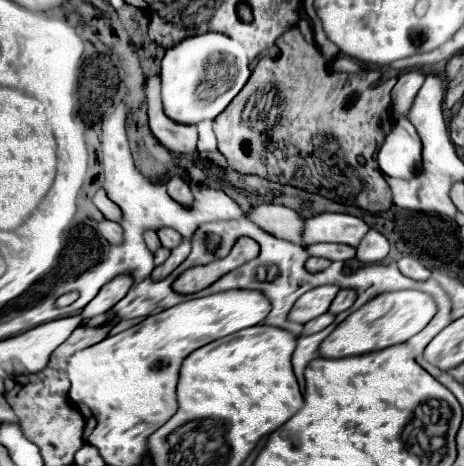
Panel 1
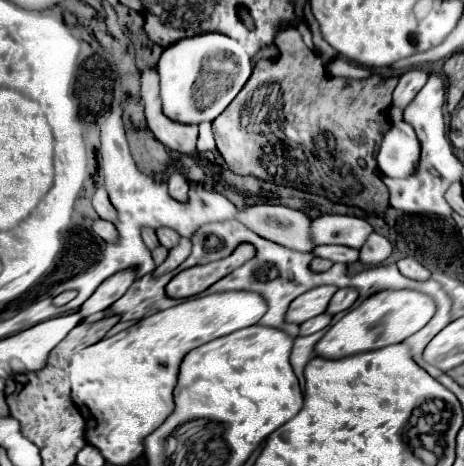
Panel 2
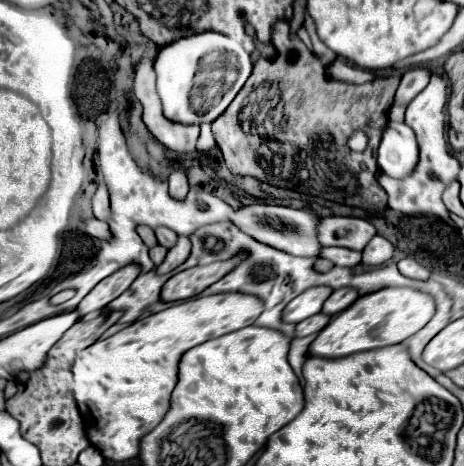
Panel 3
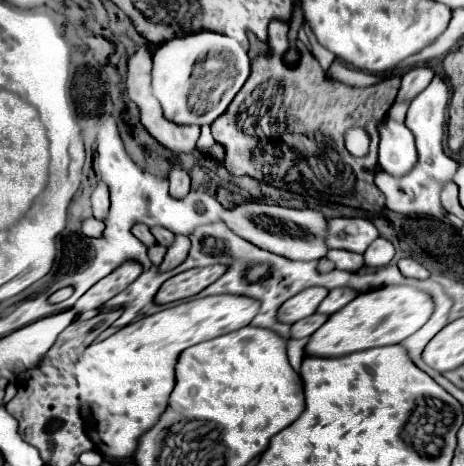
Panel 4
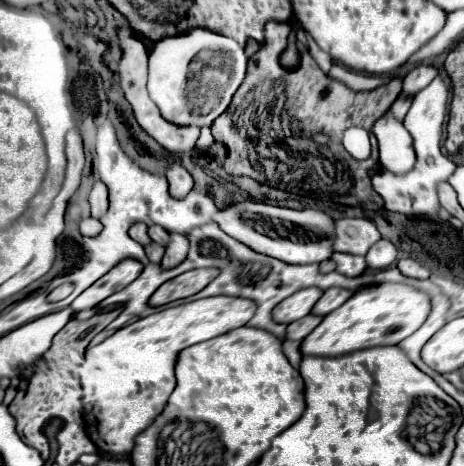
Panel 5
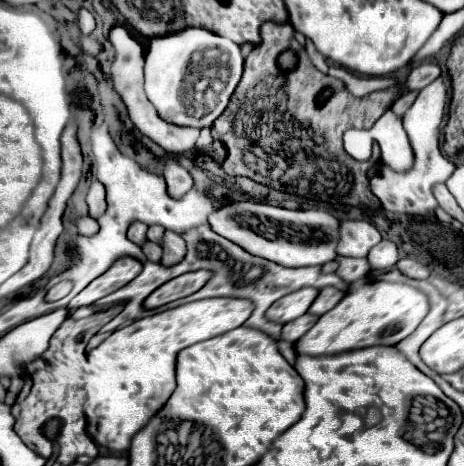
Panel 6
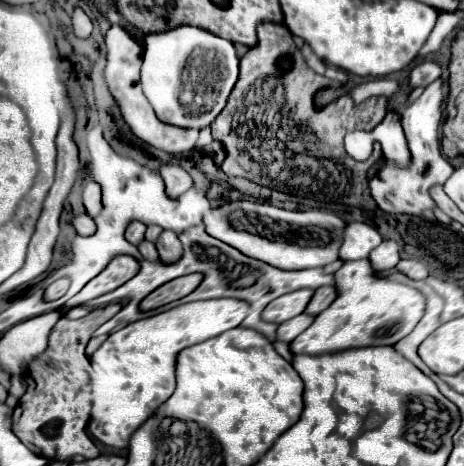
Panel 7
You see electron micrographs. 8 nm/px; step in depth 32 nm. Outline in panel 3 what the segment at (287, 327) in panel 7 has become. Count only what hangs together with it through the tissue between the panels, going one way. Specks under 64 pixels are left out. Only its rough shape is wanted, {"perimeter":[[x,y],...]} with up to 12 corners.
{"perimeter":[[310,316],[296,326],[296,336],[320,332],[328,316]]}

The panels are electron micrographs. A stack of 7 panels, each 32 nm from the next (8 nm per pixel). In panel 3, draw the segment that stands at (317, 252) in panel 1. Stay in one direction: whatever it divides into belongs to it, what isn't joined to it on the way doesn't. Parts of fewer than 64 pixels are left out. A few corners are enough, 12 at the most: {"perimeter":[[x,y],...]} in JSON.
{"perimeter":[[324,246],[320,256],[338,266],[356,266],[360,252]]}

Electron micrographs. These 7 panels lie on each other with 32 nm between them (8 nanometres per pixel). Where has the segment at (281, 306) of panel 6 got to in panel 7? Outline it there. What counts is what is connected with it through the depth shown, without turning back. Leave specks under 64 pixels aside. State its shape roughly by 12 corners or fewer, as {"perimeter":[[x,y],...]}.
{"perimeter":[[312,288],[296,290],[272,300],[264,320],[282,324],[302,314]]}

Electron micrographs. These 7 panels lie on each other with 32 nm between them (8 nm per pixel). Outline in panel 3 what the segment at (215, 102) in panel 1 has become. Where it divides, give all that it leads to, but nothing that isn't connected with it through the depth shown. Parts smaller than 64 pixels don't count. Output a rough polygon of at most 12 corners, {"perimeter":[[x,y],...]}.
{"perimeter":[[202,32],[164,46],[164,116],[214,122],[252,72],[236,40]]}

